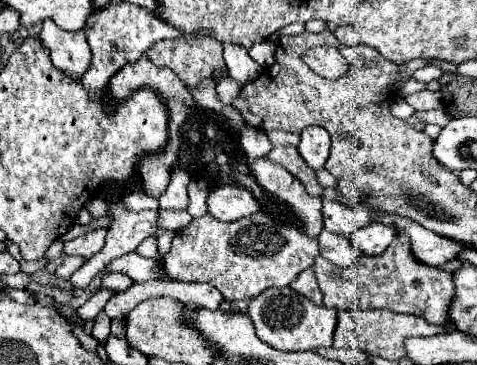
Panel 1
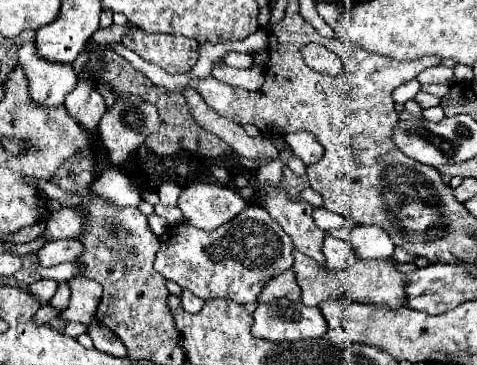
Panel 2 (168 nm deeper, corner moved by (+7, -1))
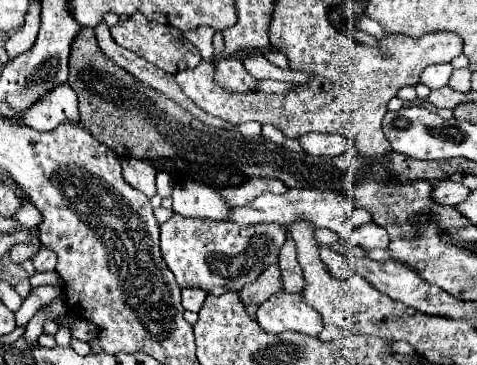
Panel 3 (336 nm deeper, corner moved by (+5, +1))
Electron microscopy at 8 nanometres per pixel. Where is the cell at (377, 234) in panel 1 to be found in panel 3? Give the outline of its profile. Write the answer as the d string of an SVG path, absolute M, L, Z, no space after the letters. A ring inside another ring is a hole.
M370 222L360 228L354 228L354 232L350 236L350 246L360 246L364 250L388 248L388 234L382 226Z

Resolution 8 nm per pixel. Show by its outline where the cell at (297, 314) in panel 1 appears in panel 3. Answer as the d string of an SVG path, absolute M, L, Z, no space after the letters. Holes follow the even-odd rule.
M274 294L272 300L266 300L258 306L256 320L270 334L294 330L316 336L322 330L322 316L304 304L300 294Z

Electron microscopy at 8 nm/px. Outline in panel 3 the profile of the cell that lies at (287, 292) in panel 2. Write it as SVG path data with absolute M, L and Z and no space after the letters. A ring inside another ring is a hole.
M272 264L270 268L266 268L266 272L262 272L262 276L258 276L258 280L254 280L254 284L246 284L246 288L242 288L240 298L244 306L250 304L262 304L266 302L272 294L282 290L282 278L280 278L280 270L276 264Z

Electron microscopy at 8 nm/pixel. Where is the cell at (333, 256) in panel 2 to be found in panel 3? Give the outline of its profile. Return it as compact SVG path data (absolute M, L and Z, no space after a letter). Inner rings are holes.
M320 246L320 260L326 266L326 270L336 276L338 280L348 280L348 276L352 274L350 264L346 260L342 260L342 254L330 250L328 246Z

